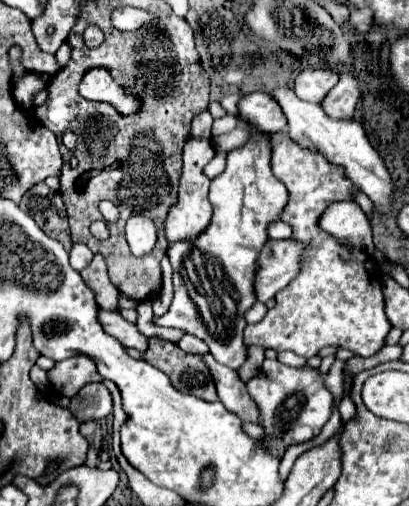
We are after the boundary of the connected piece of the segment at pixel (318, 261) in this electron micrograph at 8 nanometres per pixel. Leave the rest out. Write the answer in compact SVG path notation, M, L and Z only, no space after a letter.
M272 133L268 141L272 147L272 171L286 185L290 195L280 219L292 227L290 239L304 245L304 255L300 273L276 293L276 305L260 323L246 325L244 345L292 351L306 359L324 347L348 349L354 355L372 357L382 349L392 329L384 315L380 271L376 271L376 263L370 255L358 247L344 245L318 225L332 203L354 201L360 189L346 177L340 165L330 163L322 153L300 147L286 133Z

